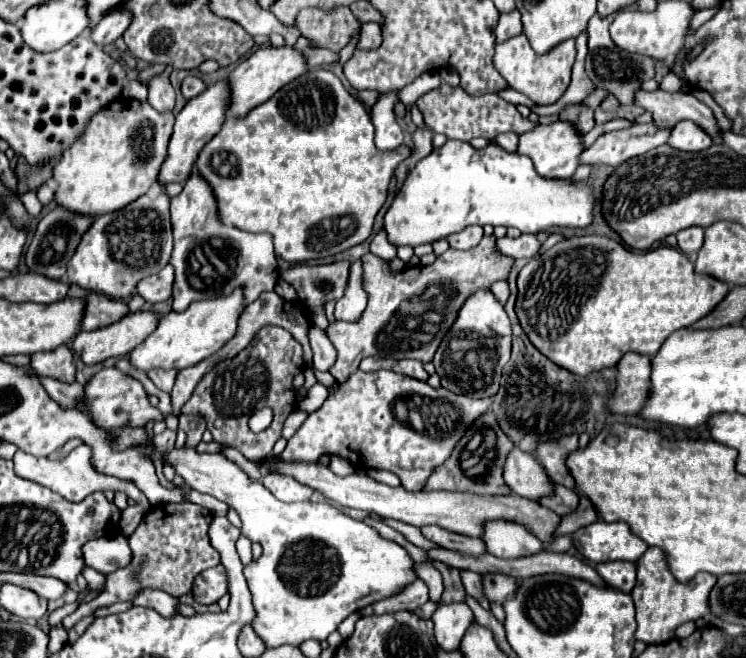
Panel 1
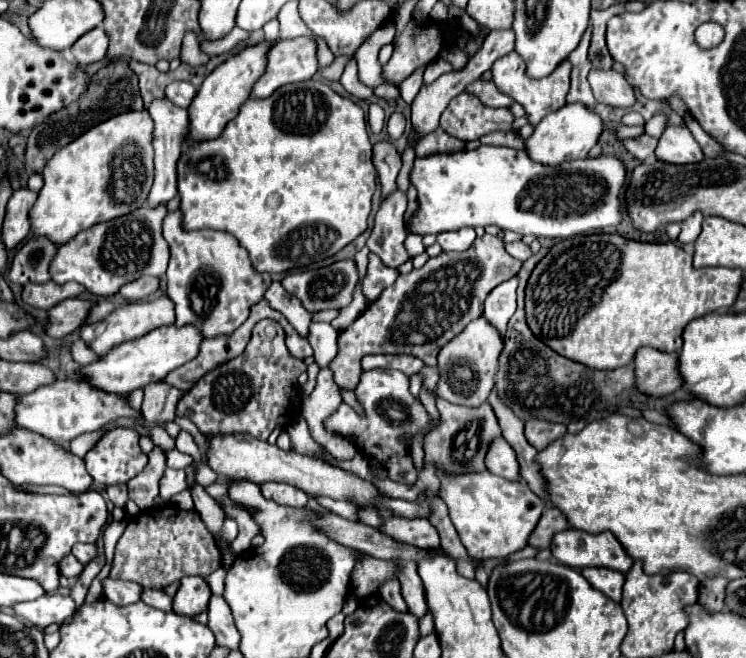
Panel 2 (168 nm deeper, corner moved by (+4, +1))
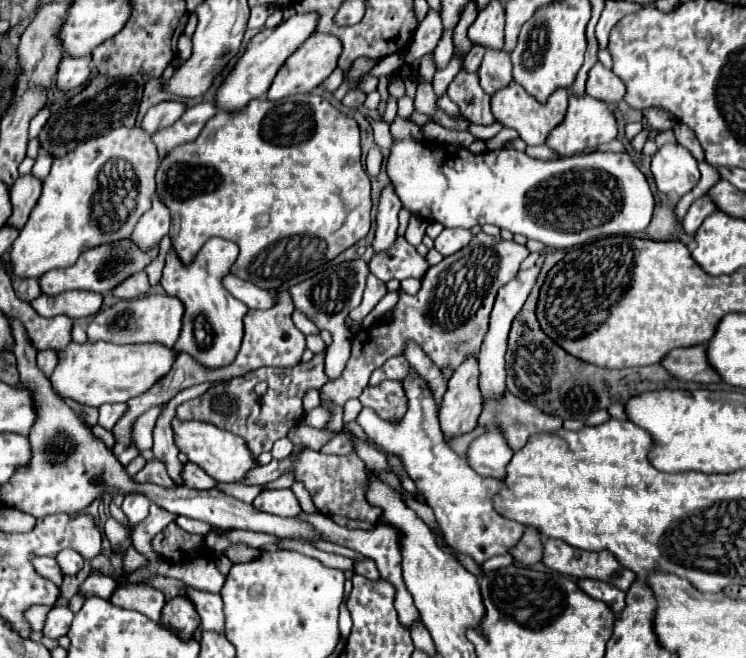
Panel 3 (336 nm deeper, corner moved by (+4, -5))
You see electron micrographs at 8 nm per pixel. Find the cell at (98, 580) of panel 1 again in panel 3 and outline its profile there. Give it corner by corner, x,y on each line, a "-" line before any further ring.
36,557
34,559
34,569
42,575
42,577
46,577
46,579
50,579
54,585
62,585
62,581
64,581
64,573
62,573
62,569
60,569
60,565
56,565
56,559
52,559
52,557

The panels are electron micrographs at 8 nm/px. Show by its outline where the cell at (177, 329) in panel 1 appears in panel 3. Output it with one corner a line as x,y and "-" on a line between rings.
72,341
60,351
60,363
54,369
50,381
56,393
80,405
100,407
104,403
126,403
128,399
146,393
146,389
158,383
172,369
176,357
178,351
166,349
162,343
114,345
98,341
78,345

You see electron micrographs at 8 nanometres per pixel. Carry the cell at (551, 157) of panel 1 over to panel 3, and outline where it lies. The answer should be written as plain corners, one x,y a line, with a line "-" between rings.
572,95
564,121
550,131
550,137
546,139
546,145
552,151
556,151
558,157
570,157
570,155
584,153
586,149
596,147
600,143
612,141
616,137
616,133
618,133
618,129
616,129
616,117
608,109
606,103
596,101
596,99
588,97
588,95
584,95
584,97
574,97

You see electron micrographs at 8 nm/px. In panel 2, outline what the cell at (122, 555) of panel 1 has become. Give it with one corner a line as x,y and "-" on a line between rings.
76,543
76,545
72,547
72,555
74,555
82,565
86,565
86,563
90,563
90,561
94,559
94,555
96,555
96,545

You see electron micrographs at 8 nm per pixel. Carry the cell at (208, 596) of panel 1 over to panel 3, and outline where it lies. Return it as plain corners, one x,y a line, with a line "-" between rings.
180,595
164,605
160,623
178,637
190,639
200,625
200,617
198,611
194,609
194,603
186,595

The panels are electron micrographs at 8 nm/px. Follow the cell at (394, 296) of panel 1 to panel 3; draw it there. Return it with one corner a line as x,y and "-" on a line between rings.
478,233
472,241
458,253
442,259
438,265
426,271
422,277
422,287
416,295
408,295
398,289
398,303
392,307
392,319
374,323
352,335
352,355
342,371
340,379
326,383
322,399
344,405
348,399
360,397
362,389
368,385
370,373
378,369
390,357
404,355
406,341
414,341
422,351
438,365
438,369
456,369
468,355
480,351
482,337
488,329
488,317
502,285
512,281
520,271
520,263
528,257
528,249
514,241
502,241
500,237
490,237

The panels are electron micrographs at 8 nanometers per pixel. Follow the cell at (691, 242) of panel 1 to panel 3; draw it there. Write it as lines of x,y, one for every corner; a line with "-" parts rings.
704,195
704,197
700,197
700,199
696,199
692,205
690,205
690,209
688,209
688,213
686,213
686,217
684,217
684,221
682,221
682,227
684,227
684,233
688,233
688,235
694,235
696,231
698,231
698,227
702,225
702,221
710,215
710,213
714,213
714,203

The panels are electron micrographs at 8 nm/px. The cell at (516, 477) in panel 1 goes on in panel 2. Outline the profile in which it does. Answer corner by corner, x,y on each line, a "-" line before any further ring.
502,437
492,439
492,443
488,447
488,453
486,453
486,469
490,473
500,475
500,477
510,479
510,481
518,481
520,479
518,461
516,461
514,449

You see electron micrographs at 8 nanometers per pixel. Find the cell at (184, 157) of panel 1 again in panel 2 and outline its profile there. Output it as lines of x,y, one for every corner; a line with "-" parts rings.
264,41
258,45
250,45
246,49
242,49
240,53
228,57
224,63
220,63
202,83
198,95
194,97
192,105
188,107
190,111
190,137
188,137
188,145
196,143
196,141
204,141
204,139
216,139
222,129
226,127
228,121
232,121
242,103
250,99
252,95
252,87
254,83
262,77
262,73
266,71
266,63
268,63
268,51
276,41

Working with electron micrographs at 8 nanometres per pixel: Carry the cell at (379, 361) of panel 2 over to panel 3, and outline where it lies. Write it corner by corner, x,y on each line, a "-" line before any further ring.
400,355
400,357
392,357
392,359
388,359
380,369
376,369
376,371
372,373
372,377
370,377
370,385
378,385
380,381
384,381
384,377
386,377
386,379
404,381
406,375
408,375
408,371
410,371
410,363
406,361
404,355

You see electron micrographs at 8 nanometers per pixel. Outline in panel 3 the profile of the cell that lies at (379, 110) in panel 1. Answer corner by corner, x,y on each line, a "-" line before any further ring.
388,183
380,193
378,215
376,215
374,251
384,251
394,243
400,209
402,209
402,201
398,201
398,195
394,193
394,187

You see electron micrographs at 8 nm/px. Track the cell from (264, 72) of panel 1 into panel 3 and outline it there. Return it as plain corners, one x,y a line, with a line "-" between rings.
326,33
310,35
300,45
300,49
296,53
292,53
284,61
284,65
280,67
280,71
274,77
274,83
270,85
270,89
266,93
266,99
276,101
276,99
282,99
282,97
288,97
288,95
296,95
296,93
310,93
314,87
318,87
334,71
340,51
342,51
342,45
340,45
340,41
334,35
326,35

